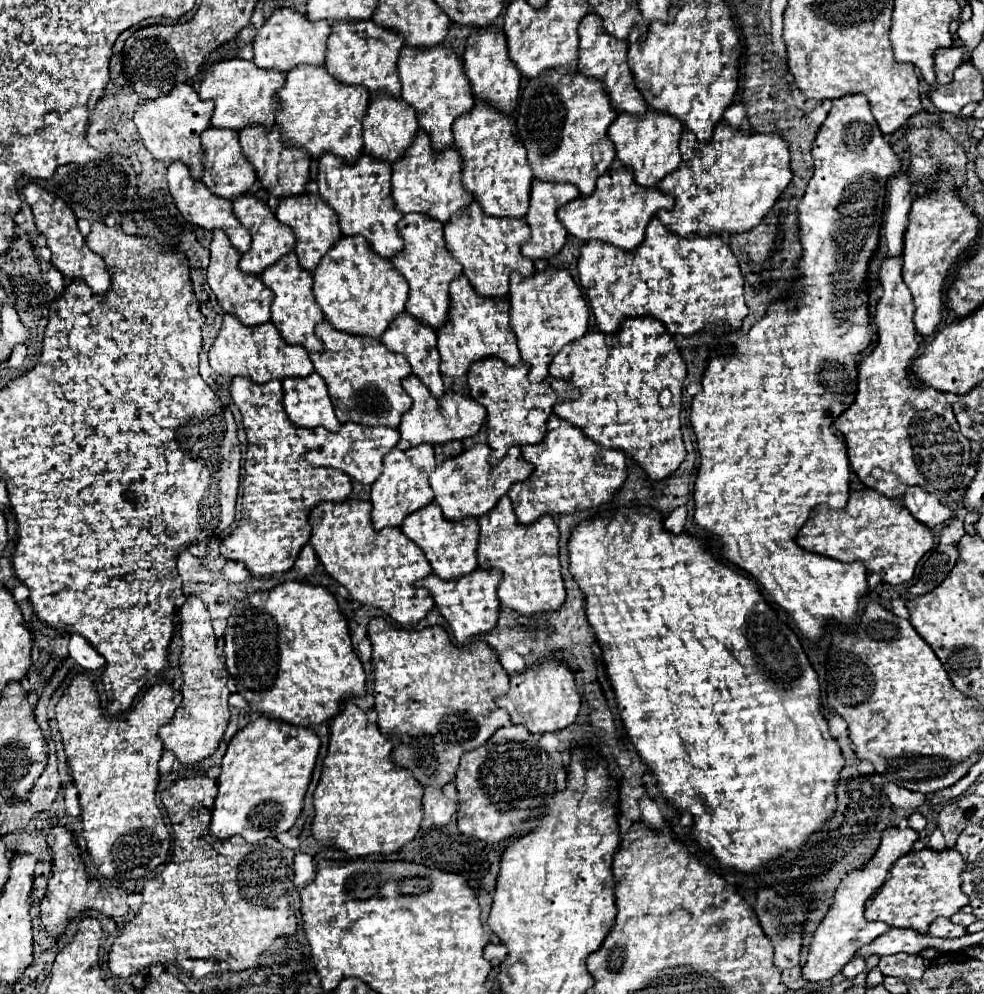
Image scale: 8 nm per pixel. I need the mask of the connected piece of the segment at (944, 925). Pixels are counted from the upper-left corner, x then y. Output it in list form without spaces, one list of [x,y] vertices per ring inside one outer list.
[[[940,918],[940,920],[936,920],[936,924],[932,924],[928,934],[938,936],[938,938],[960,938],[960,936],[968,934],[968,930],[964,926],[952,924],[948,918]]]

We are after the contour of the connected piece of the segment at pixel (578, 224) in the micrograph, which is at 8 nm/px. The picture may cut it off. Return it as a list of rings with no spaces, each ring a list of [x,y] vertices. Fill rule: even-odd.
[[[620,166],[602,174],[592,194],[578,196],[576,200],[564,204],[558,210],[558,220],[572,236],[576,236],[582,242],[602,240],[622,250],[632,250],[644,240],[644,230],[648,222],[654,218],[656,210],[660,208],[672,210],[672,204],[674,204],[674,196],[662,194],[658,192],[658,188],[644,188],[636,184],[632,170]]]

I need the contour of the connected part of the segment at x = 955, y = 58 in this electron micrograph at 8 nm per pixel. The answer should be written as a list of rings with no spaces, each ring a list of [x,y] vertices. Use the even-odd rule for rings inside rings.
[[[952,46],[952,48],[942,48],[934,56],[934,70],[936,70],[936,80],[938,84],[950,84],[954,70],[962,64],[962,54],[964,46]]]

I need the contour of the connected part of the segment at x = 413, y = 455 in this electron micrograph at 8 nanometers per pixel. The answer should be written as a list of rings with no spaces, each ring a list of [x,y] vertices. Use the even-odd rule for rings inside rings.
[[[420,444],[416,448],[408,448],[408,452],[400,452],[394,448],[386,460],[384,460],[384,472],[380,478],[372,484],[370,500],[372,500],[372,524],[376,530],[382,530],[386,526],[400,526],[402,520],[424,508],[434,500],[434,492],[428,482],[428,472],[436,468],[434,460],[434,446],[432,444]]]

